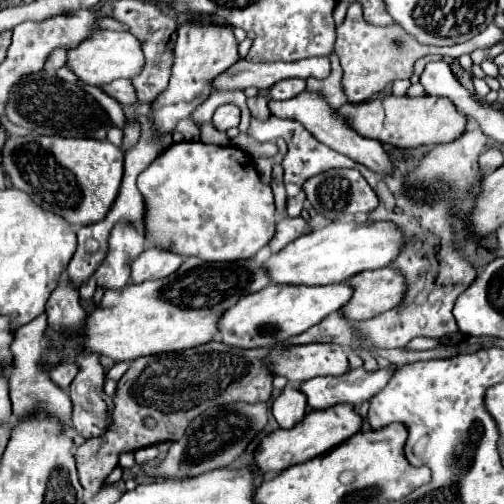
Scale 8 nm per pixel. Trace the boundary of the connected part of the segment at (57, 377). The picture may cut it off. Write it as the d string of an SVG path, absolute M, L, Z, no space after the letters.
M66 361L50 367L50 379L62 389L68 389L68 385L76 377L76 373L78 373L78 367L74 363L66 363Z

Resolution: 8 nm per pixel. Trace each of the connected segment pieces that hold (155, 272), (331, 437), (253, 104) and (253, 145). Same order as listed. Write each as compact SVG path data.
M150 247L138 257L138 261L134 261L132 281L144 283L150 279L164 279L170 273L174 273L180 265L182 265L182 257L178 257L178 253L160 247Z
M338 403L330 409L312 411L294 429L288 429L288 431L278 429L278 431L270 433L268 437L264 437L260 443L260 449L256 451L256 465L264 473L280 473L282 469L288 469L296 463L304 463L322 453L328 453L330 449L334 449L336 445L340 445L342 441L346 441L354 433L358 433L360 427L362 427L362 417L358 413L358 407L354 407L354 405Z
M250 97L248 99L248 107L252 111L252 117L258 117L258 119L266 119L270 117L270 109L268 109L268 99L266 97Z
M240 133L238 137L234 137L232 143L250 156L274 157L278 153L276 143L260 143L260 141L256 141L256 139L252 139L252 137L244 135L244 133Z

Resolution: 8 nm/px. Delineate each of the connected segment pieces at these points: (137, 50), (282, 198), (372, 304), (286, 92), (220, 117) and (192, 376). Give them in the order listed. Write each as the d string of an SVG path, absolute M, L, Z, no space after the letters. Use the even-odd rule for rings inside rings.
M102 29L94 33L90 41L84 41L82 45L78 45L78 49L72 49L68 53L68 67L84 83L106 85L106 83L112 83L114 79L138 77L144 67L144 53L142 53L140 41L132 33L118 33L118 31Z
M274 165L274 169L272 169L270 187L274 191L276 211L278 211L278 215L284 215L284 211L286 211L286 189L284 189L284 183L282 183L282 167L280 165Z
M376 269L358 273L350 279L354 285L354 297L348 301L342 313L352 321L364 321L364 317L376 317L384 311L398 307L406 295L406 279L398 269Z
M288 79L288 81L280 81L278 85L272 87L272 99L292 99L298 93L302 93L306 89L306 81L298 81L298 79Z
M222 105L222 107L216 109L212 121L214 121L214 125L220 131L226 131L230 127L238 127L238 123L240 123L240 109L236 105Z
M210 341L202 347L184 349L178 353L158 353L134 359L130 369L118 381L112 427L102 437L84 441L74 453L82 487L96 493L114 471L118 465L118 455L124 451L136 451L164 441L178 441L188 423L208 407L226 405L230 401L268 401L272 395L272 375L266 373L262 365L262 357L266 357L268 351L270 347L238 349L220 341ZM148 415L158 421L154 429L144 425L144 417Z

